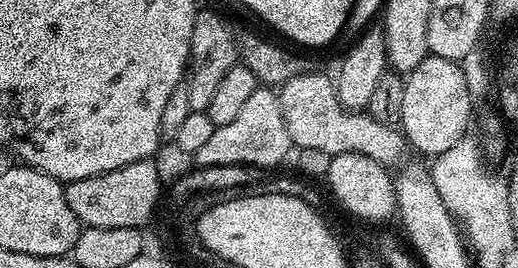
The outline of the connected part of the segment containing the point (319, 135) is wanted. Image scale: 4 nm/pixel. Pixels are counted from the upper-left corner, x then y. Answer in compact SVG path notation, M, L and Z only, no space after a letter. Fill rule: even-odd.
M317 71L303 73L280 86L279 96L289 140L298 150L315 148L331 157L340 153L358 153L386 167L400 166L406 160L407 142L400 128L379 123L379 119L369 116L368 112L345 109L337 97L332 76Z

